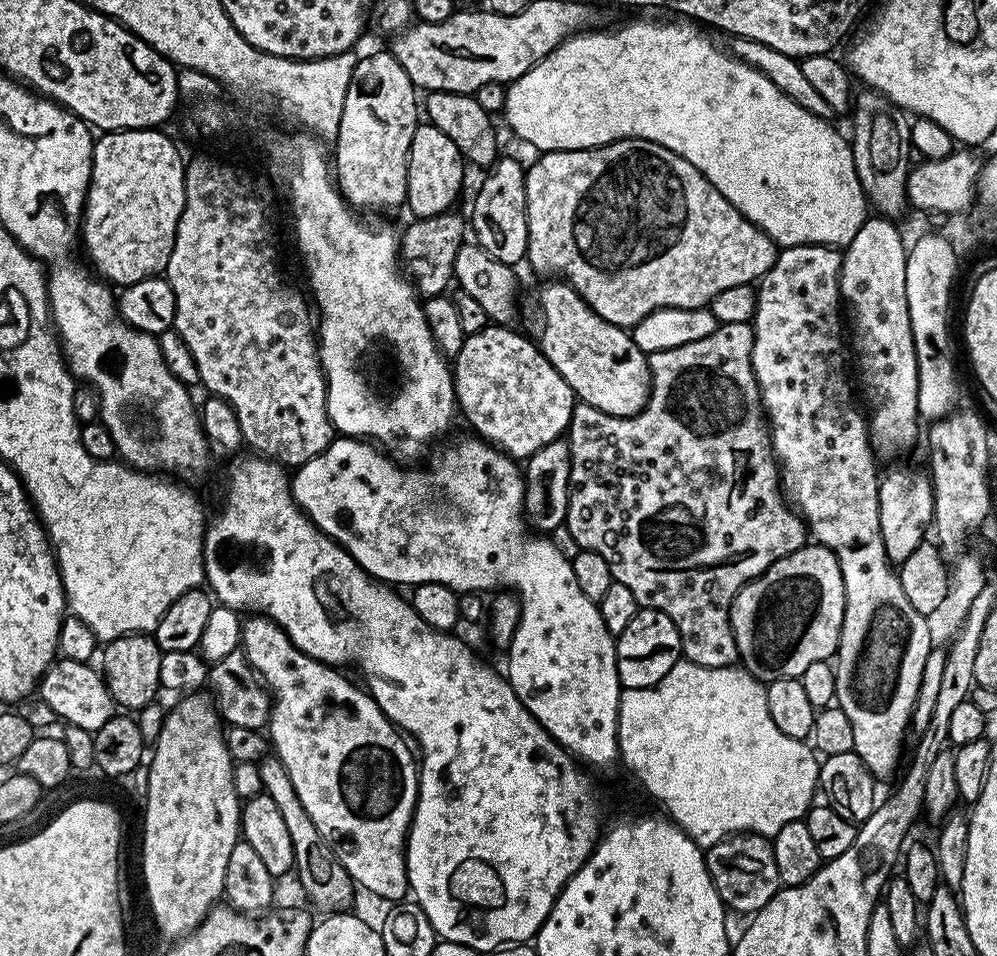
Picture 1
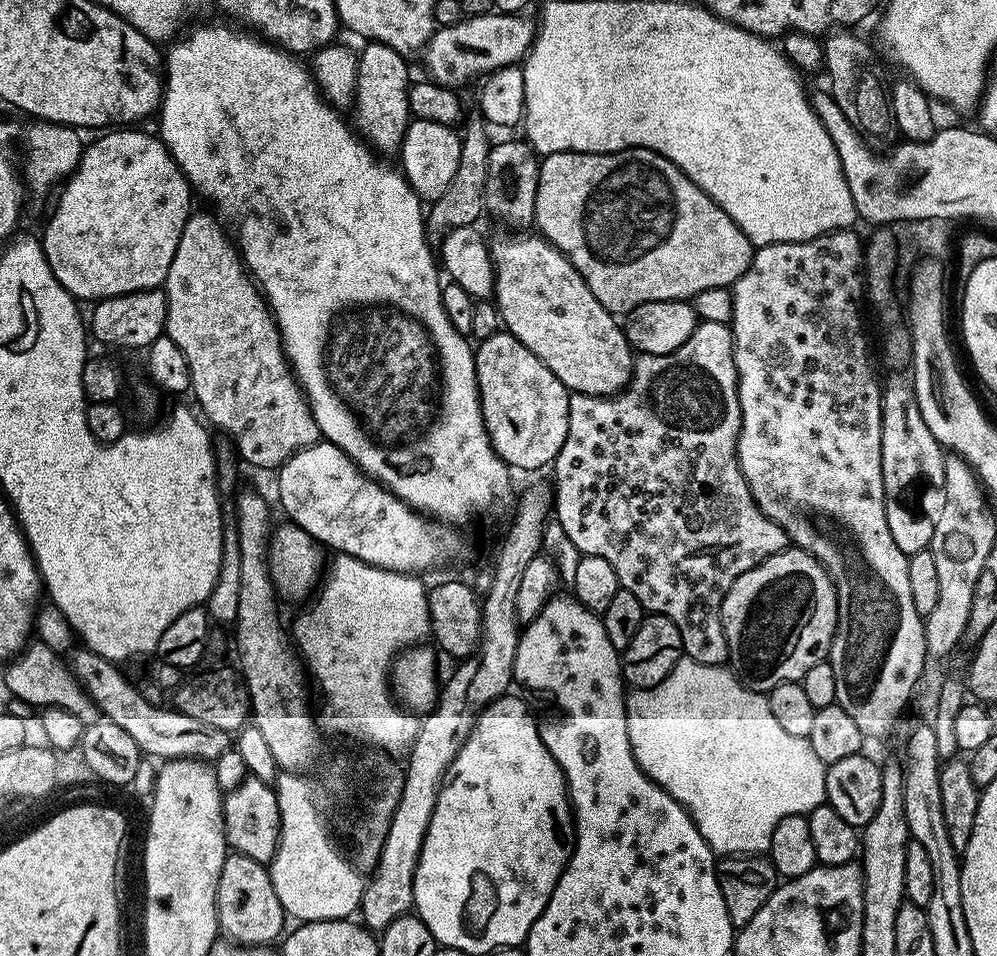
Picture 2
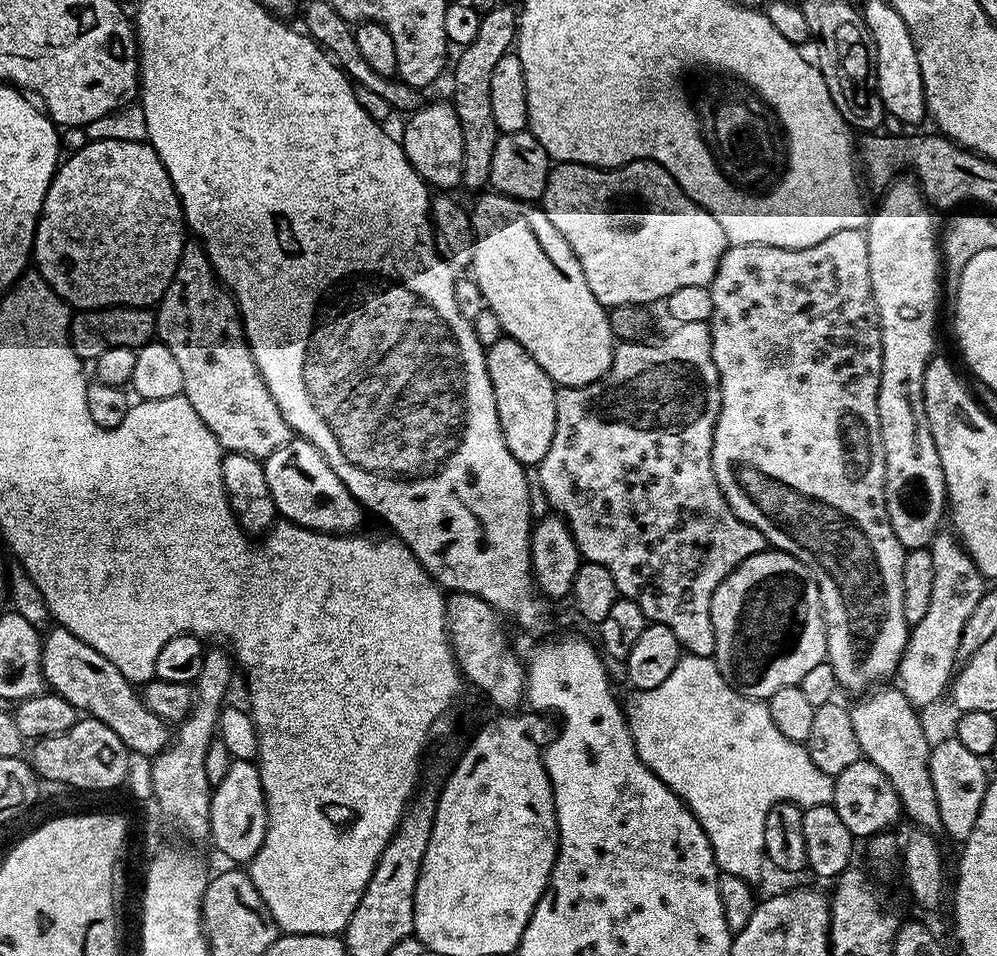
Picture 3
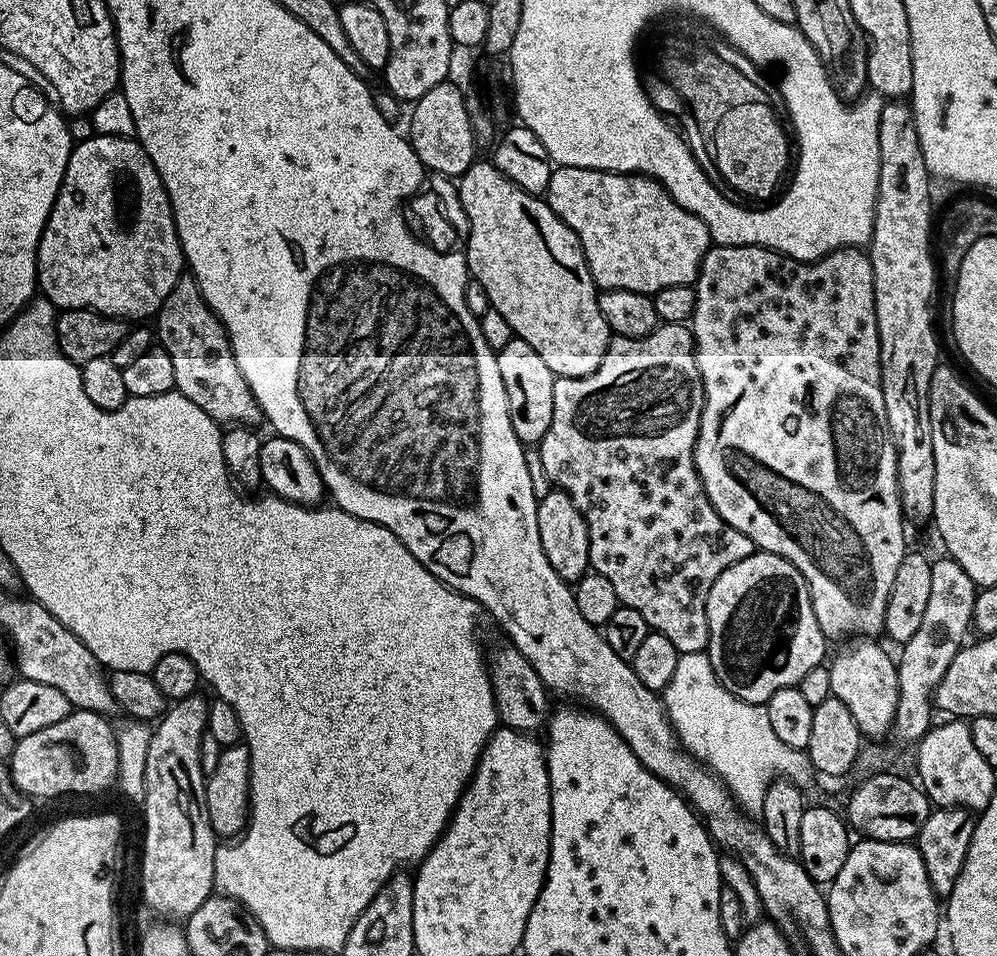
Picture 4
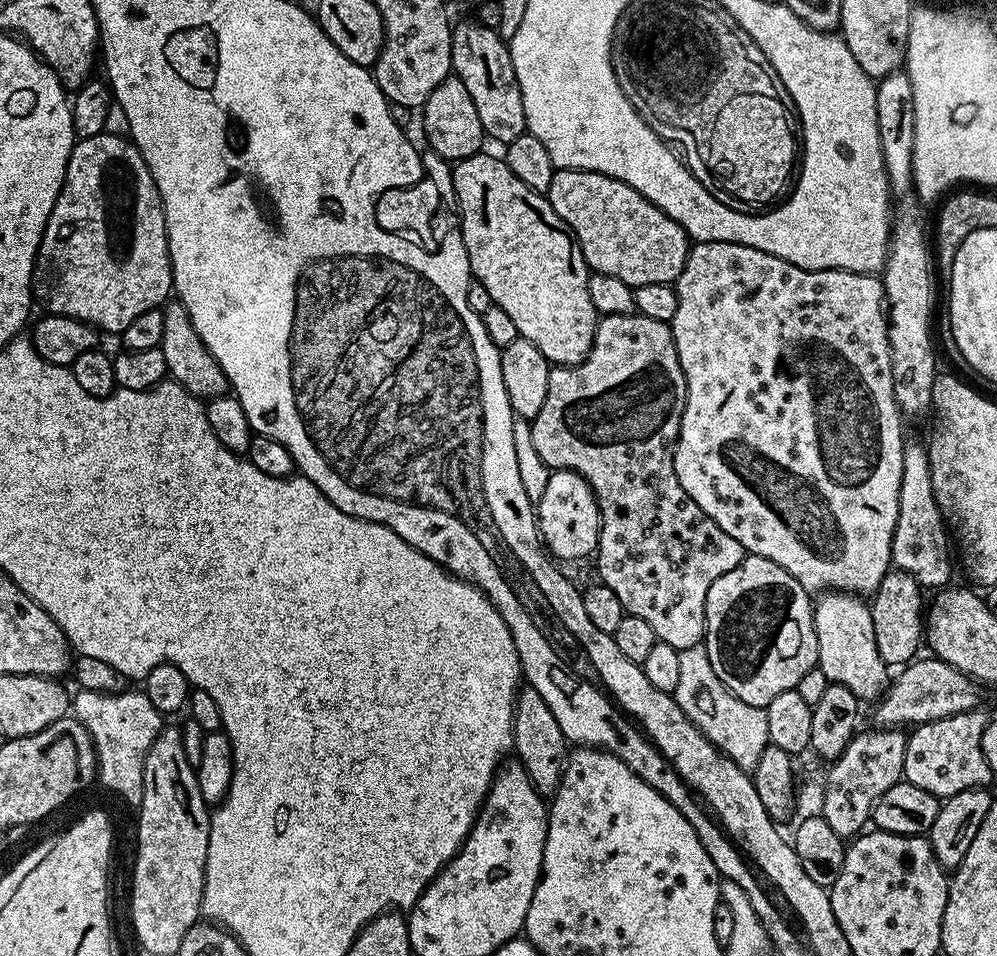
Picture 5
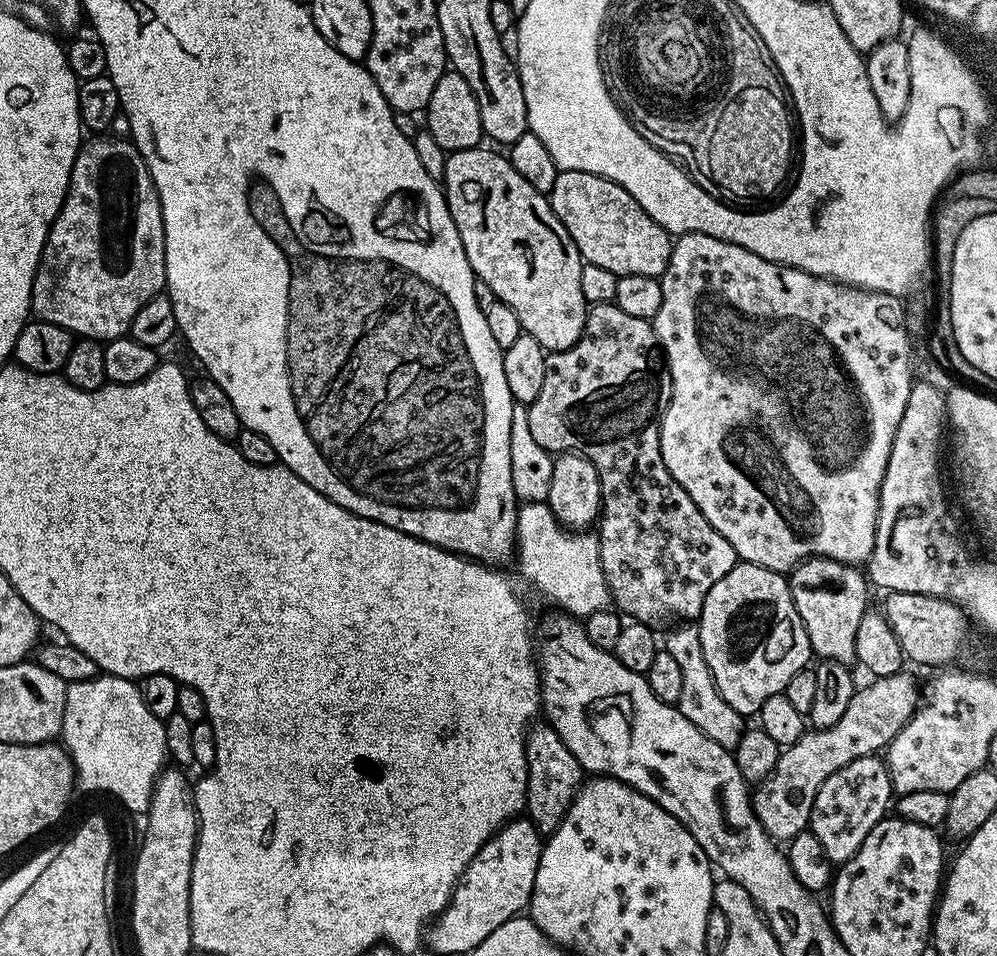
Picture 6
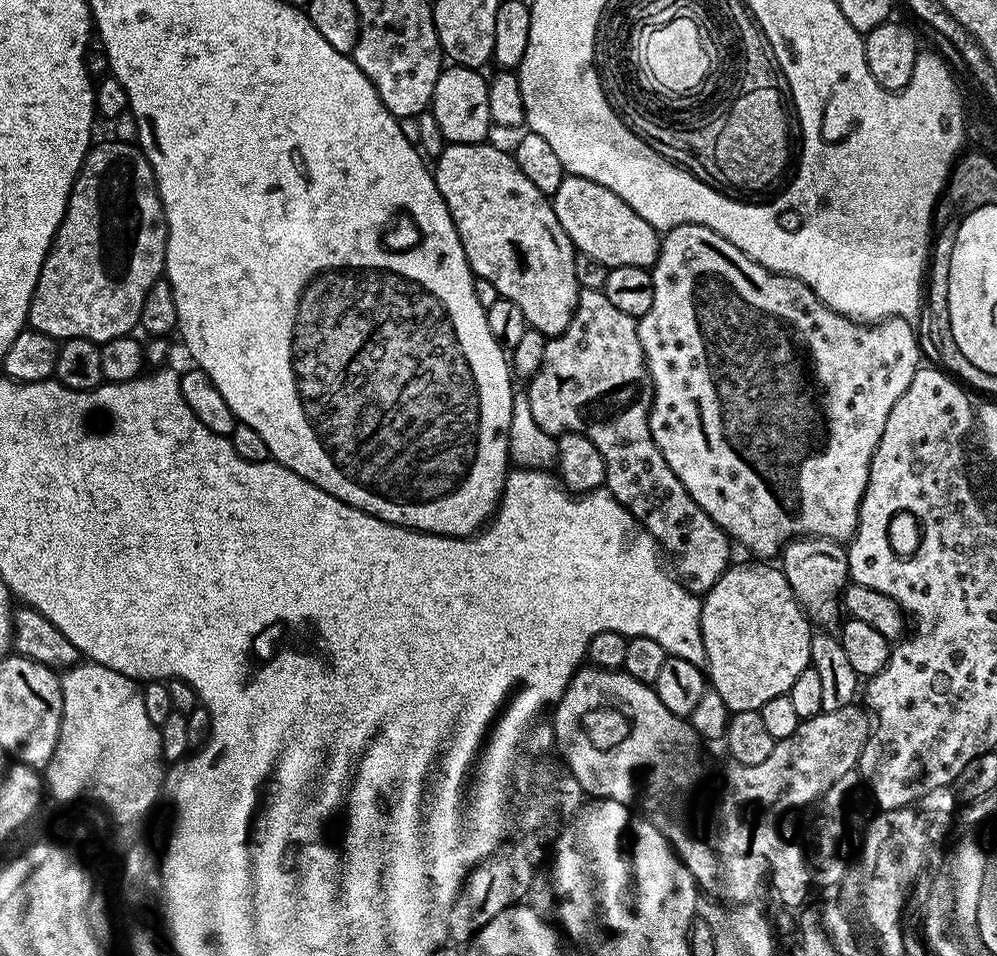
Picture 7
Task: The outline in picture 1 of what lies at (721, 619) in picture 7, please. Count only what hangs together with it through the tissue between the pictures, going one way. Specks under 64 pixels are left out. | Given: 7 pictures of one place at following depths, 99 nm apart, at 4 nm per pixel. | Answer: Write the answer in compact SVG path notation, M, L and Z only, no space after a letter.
M809 543L771 564L734 598L730 619L739 663L761 682L799 678L814 662L835 657L843 617L844 583L838 558L823 544Z

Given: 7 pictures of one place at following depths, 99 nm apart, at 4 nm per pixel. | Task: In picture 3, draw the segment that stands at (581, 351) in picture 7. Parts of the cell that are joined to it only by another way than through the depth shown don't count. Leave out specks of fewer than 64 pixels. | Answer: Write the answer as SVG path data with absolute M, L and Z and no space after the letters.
M686 322L675 325L671 330L673 332L665 340L658 341L657 344L652 344L653 342L617 343L612 354L612 370L607 372L601 380L595 380L594 383L581 388L557 387L554 442L550 442L550 450L546 450L546 458L542 458L538 469L549 509L564 517L581 557L587 562L598 562L598 566L606 566L606 570L610 570L610 574L614 574L617 593L623 599L638 602L642 614L651 623L670 626L670 630L674 630L674 638L678 638L680 647L685 653L694 656L715 657L714 626L710 618L710 602L714 598L714 590L718 590L720 583L742 561L765 551L766 541L761 532L739 520L734 514L734 510L730 510L730 506L723 494L720 493L720 487L714 478L712 435L720 413L720 402L715 395L708 396L708 388L719 389L720 375L714 366L712 357L711 327L702 322Z

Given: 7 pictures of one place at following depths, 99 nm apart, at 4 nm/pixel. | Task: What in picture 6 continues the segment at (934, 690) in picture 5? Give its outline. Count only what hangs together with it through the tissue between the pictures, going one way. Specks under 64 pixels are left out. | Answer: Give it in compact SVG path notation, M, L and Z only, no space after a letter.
M901 670L889 676L877 676L869 681L865 688L864 685L857 687L854 698L850 698L850 706L846 706L845 713L838 722L834 722L834 726L805 730L802 738L798 738L798 742L787 745L780 753L778 766L774 766L774 770L765 780L760 781L755 789L752 809L774 841L787 842L793 840L799 832L805 831L812 823L814 798L818 798L818 790L822 790L822 782L826 782L826 778L830 778L834 770L842 770L846 762L854 762L854 758L870 756L887 749L888 743L895 738L898 730L902 730L902 726L906 726L906 722L910 722L910 718L916 715L921 707L921 685L916 685L915 678L908 673L908 670Z

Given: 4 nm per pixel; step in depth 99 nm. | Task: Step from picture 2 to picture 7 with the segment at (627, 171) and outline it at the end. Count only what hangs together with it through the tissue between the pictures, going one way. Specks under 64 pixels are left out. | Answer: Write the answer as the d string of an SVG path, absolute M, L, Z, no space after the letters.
M565 175L562 186L550 198L552 209L562 222L562 230L570 238L572 247L581 257L594 260L605 268L642 266L651 269L660 253L661 233L646 218L634 214L614 190L590 182L590 178Z

